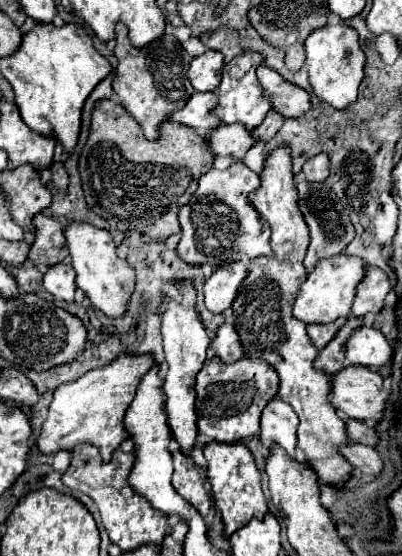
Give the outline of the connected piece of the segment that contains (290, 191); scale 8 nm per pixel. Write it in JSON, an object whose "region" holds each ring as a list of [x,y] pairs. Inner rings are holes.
{"region":[[[278,147],[264,165],[260,189],[250,193],[250,203],[272,229],[272,255],[262,255],[250,261],[250,273],[232,305],[232,313],[236,317],[234,327],[240,335],[246,355],[268,361],[280,375],[278,397],[292,405],[294,413],[300,417],[298,447],[304,451],[306,465],[316,473],[318,485],[336,487],[352,477],[350,463],[346,463],[346,459],[338,451],[338,447],[350,445],[350,439],[346,435],[344,419],[338,417],[336,409],[328,401],[328,393],[332,391],[332,377],[322,369],[314,369],[318,349],[306,335],[306,323],[294,319],[292,315],[296,293],[308,275],[302,261],[310,241],[308,227],[296,201],[298,195],[292,175],[290,149]]]}

